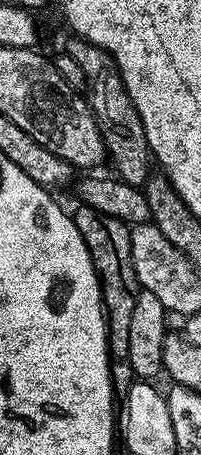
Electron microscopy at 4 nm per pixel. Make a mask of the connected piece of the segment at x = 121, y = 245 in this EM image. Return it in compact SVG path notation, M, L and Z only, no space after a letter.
M79 205L76 208L73 218L89 249L95 272L99 275L99 288L103 291L103 305L107 316L107 349L111 358L111 385L116 396L125 397L133 382L131 366L127 360L129 324L133 318L133 305L137 305L141 290L131 260L131 227L117 221L117 217L109 217L109 213L97 213L97 209L92 207Z

